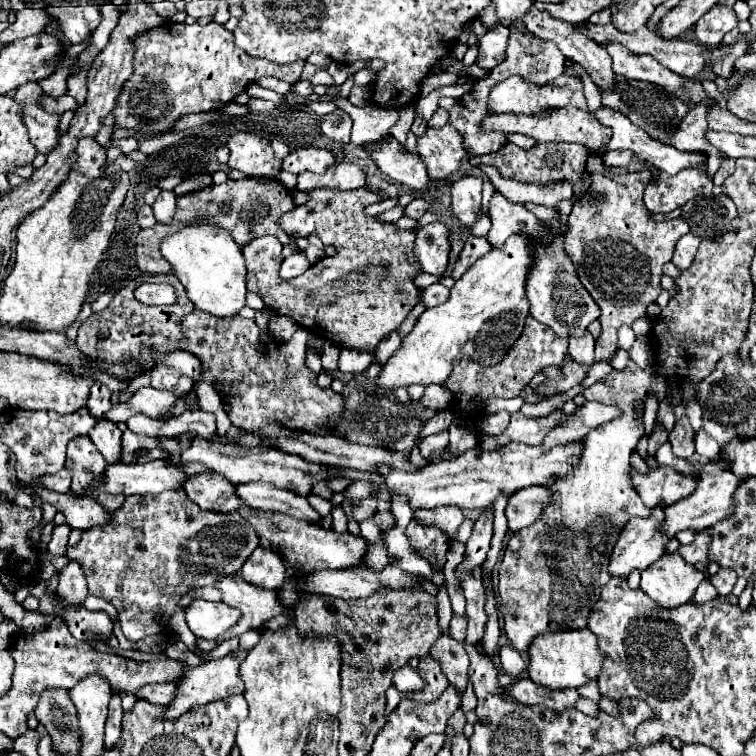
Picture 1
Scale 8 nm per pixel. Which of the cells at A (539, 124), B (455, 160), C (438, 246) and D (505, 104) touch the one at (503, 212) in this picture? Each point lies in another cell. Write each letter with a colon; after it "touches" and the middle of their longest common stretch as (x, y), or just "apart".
A: apart
B: apart
C: apart
D: apart

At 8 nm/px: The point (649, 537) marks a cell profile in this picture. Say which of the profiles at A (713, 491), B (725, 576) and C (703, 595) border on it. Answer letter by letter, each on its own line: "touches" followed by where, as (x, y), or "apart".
A: touches (660, 523)
B: apart
C: apart

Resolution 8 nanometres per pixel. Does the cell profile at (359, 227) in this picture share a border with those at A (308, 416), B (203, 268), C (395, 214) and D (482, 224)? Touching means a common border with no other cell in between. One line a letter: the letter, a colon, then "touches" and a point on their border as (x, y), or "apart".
A: touches (305, 329)
B: touches (245, 268)
C: touches (384, 221)
D: apart

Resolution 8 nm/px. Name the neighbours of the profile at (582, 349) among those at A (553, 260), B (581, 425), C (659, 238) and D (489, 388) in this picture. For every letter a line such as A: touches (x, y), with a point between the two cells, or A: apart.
A: touches (578, 338)
B: apart
C: touches (594, 351)
D: touches (567, 348)

